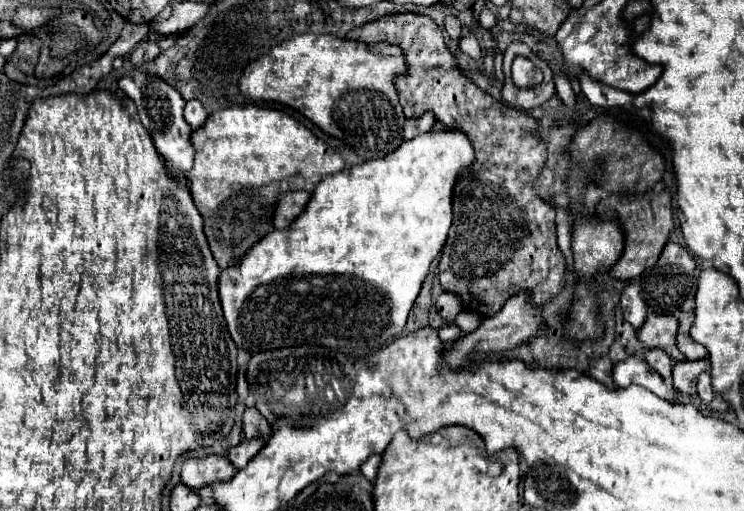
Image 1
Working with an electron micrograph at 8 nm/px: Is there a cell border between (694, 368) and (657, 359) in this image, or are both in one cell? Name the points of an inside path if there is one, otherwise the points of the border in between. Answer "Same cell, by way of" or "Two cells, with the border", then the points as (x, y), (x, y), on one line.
Two cells, with the border (672, 382), (672, 374), (675, 363)

